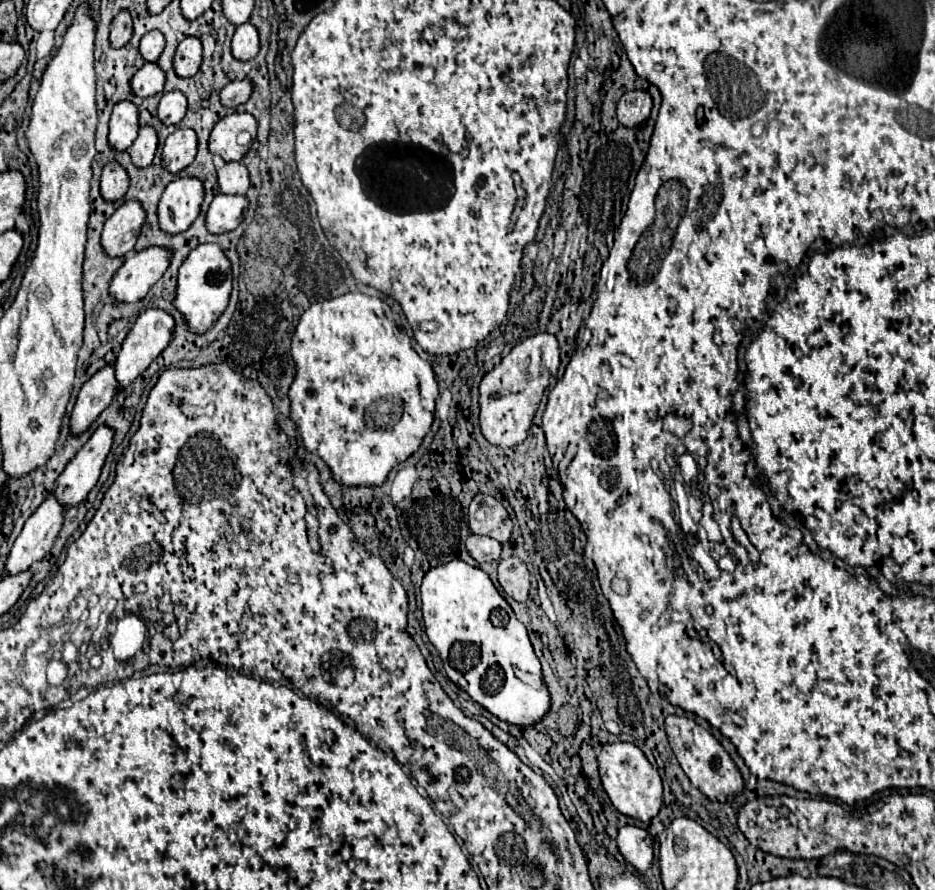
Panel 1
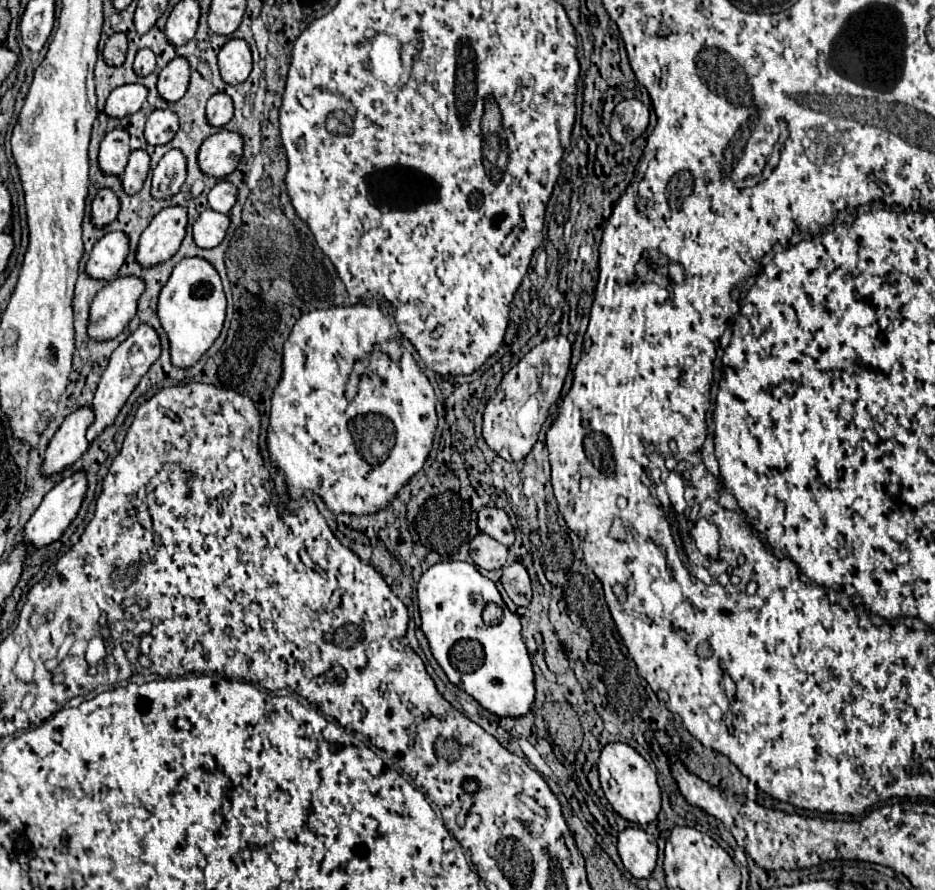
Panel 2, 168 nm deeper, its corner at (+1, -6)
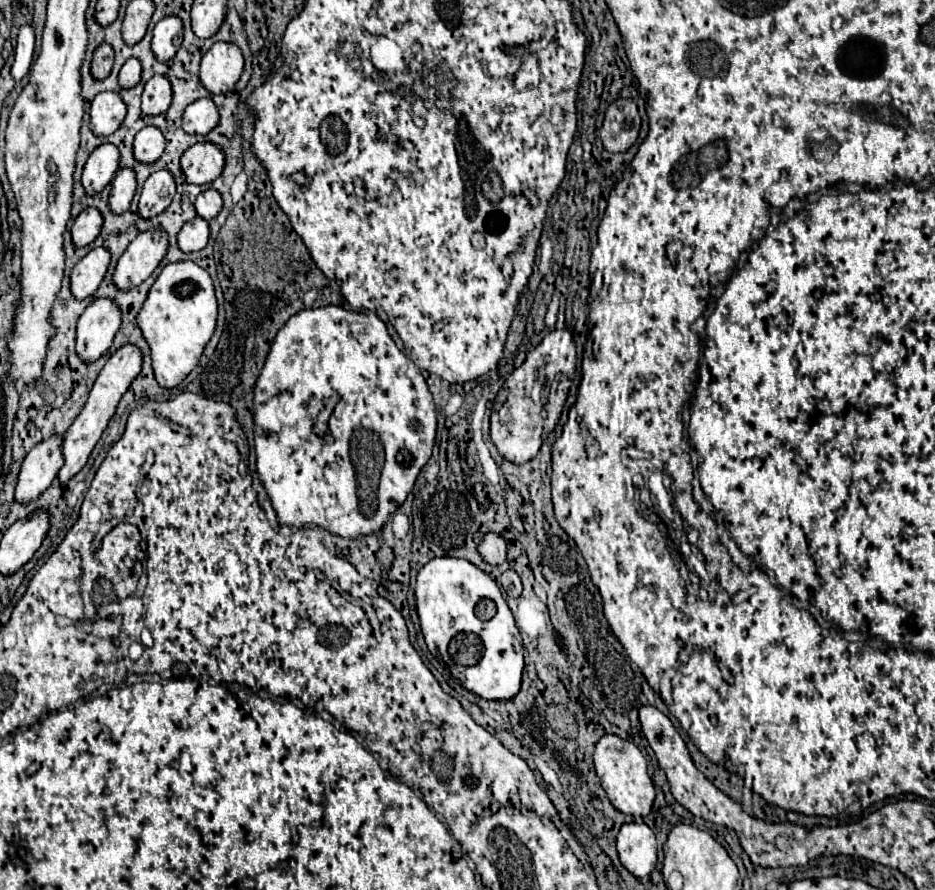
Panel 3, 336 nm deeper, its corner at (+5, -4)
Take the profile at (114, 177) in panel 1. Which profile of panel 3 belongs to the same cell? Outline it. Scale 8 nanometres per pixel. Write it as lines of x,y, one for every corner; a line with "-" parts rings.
86,208
80,212
80,216
74,220
74,226
70,230
72,244
76,248
88,246
98,238
98,232
102,228
102,216
96,208

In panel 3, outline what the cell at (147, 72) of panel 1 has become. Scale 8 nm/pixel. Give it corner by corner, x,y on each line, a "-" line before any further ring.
102,92
90,102
90,128
98,138
114,134
124,116
126,106
116,92

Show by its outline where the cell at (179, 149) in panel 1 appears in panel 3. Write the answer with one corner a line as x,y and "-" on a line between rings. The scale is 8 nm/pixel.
168,170
154,172
142,188
140,202
138,202
138,214
144,220
158,216
160,212
164,212
170,206
174,194
176,194
176,184
174,184
174,178
170,176
170,172

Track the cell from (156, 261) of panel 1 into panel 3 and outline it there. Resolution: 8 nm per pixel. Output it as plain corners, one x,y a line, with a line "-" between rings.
94,300
78,320
76,332
76,354
82,362
92,364
104,356
122,324
118,306
112,300

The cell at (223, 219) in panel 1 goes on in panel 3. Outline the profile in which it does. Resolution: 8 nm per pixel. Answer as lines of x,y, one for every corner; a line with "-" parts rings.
196,216
192,222
186,222
178,232
178,248
182,252
198,252
208,244
208,234
208,222

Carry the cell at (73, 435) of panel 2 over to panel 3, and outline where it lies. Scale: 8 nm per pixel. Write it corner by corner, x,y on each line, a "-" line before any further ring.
52,436
42,444
36,444
24,458
14,490
14,500
18,504
34,502
56,478
62,466
62,438

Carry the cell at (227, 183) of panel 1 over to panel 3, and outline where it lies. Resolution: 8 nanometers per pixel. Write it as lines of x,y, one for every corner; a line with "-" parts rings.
206,190
206,192
198,194
198,198
194,202
194,208
196,208
196,214
200,218
212,220
222,210
222,196
216,190

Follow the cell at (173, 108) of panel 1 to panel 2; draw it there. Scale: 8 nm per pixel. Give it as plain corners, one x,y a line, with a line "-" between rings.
154,110
148,116
146,130
144,130
148,144
152,146
166,144
174,138
176,132
178,132
178,116
172,110

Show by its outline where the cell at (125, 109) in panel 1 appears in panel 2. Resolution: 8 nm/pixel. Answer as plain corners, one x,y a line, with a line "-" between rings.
116,126
114,130
110,130
106,134
106,138
100,144
100,168
106,174
122,174
130,156
130,146
128,146
130,134
126,134
126,130
122,130
122,126

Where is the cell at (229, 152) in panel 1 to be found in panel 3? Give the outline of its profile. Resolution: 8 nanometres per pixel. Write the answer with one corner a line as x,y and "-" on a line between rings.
198,142
182,154
182,174
188,184
210,184
224,168
224,154
210,142

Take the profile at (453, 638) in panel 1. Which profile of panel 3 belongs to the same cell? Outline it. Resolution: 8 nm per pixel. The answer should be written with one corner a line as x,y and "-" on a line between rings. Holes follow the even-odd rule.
432,558
420,572
416,580
416,610
420,616
422,632
426,638
426,644
430,652
440,652
444,664
450,668
450,674
454,680
458,680
466,690
486,698
486,700
508,700
518,694
520,680
522,680
522,668
524,668
524,656
522,656
522,636
516,628
514,616
498,588
498,584
482,572
478,566
474,566
468,560
462,558
-
480,598
490,598
496,602
496,616
492,620
478,620
474,614
474,606

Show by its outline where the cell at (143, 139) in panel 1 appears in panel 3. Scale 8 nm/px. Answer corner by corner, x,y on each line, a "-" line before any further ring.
124,168
116,174
116,178
112,180
112,190
110,190
110,198
108,198
108,208
114,214
122,214
130,208
132,196
136,190
136,176
130,168

